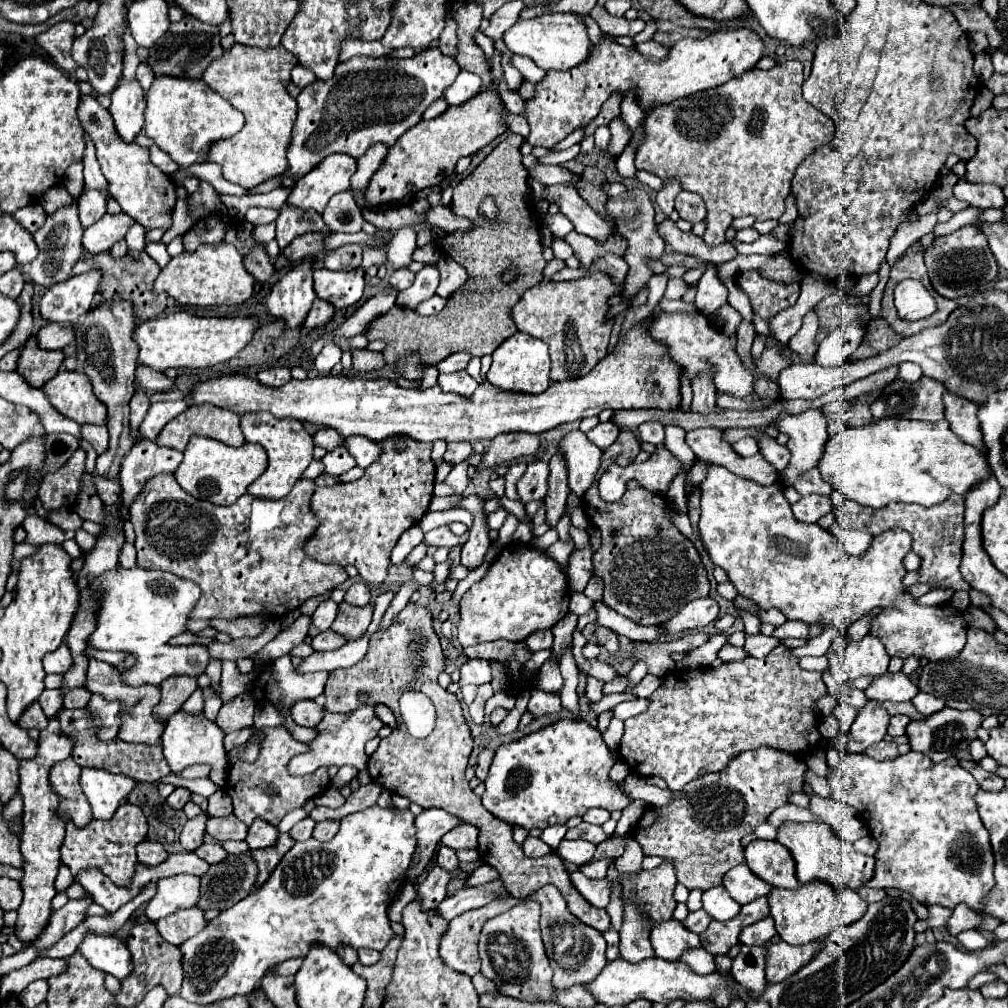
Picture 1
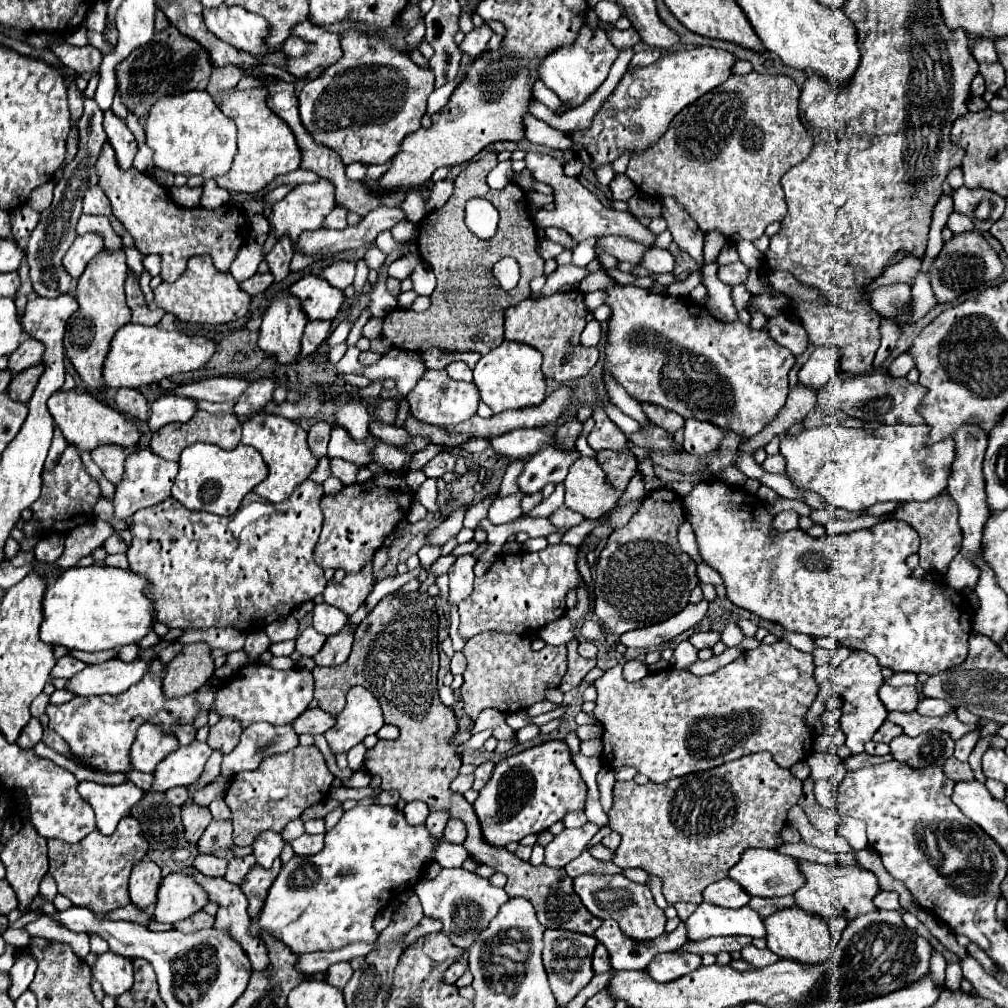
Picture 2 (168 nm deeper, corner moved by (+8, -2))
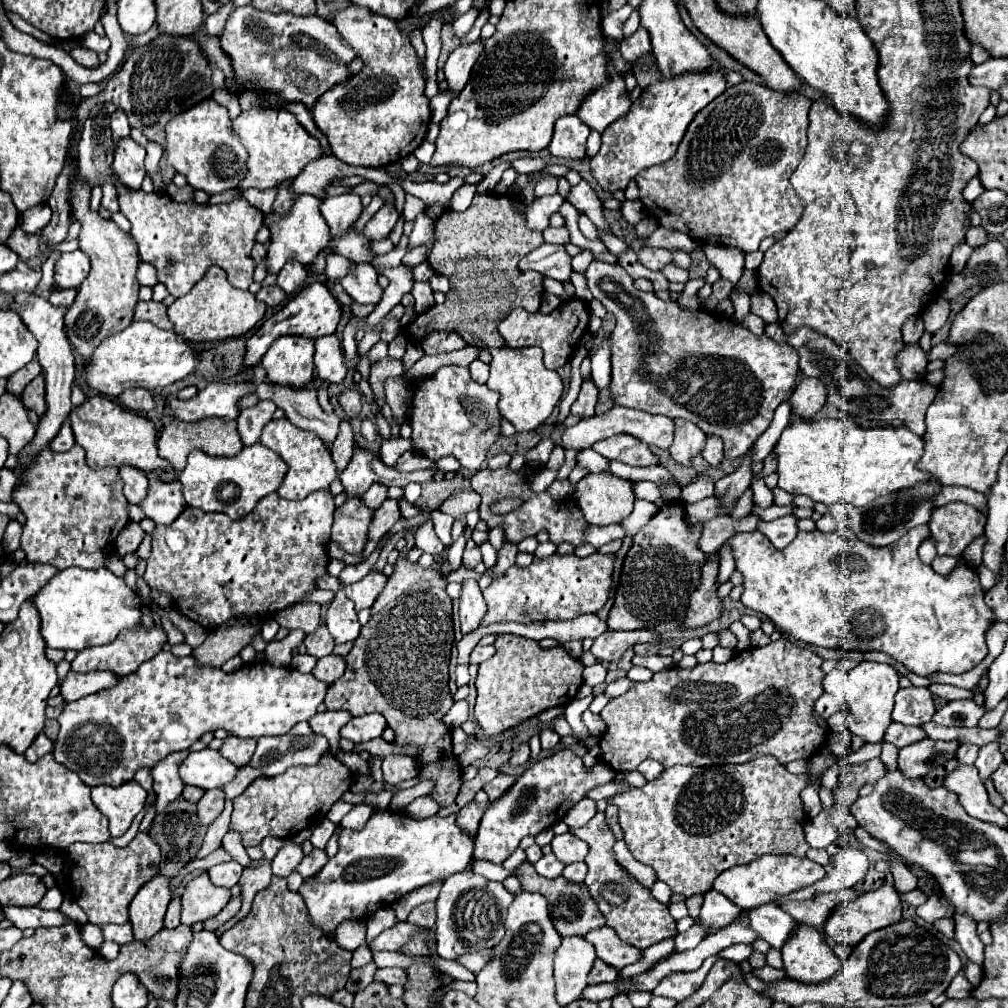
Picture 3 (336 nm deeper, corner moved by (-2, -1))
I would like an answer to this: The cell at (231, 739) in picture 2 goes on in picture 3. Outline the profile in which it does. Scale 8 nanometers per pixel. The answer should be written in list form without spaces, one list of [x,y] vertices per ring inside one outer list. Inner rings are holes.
[[[229,734],[225,740],[223,740],[223,746],[221,746],[221,754],[231,760],[235,766],[245,766],[253,752],[255,752],[255,746],[257,746],[257,740],[255,738],[239,738],[239,736],[233,736]]]

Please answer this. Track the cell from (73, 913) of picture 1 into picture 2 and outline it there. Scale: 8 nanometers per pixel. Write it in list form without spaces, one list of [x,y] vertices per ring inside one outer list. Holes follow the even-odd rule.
[[[21,955],[15,961],[15,965],[9,971],[11,985],[9,985],[7,995],[11,1001],[19,999],[19,995],[23,995],[29,989],[29,983],[33,981],[33,975],[35,975],[35,969],[37,969],[37,963],[33,961],[31,955]]]

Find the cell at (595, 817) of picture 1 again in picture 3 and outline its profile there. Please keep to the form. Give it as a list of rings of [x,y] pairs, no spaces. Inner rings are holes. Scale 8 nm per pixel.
[[[583,798],[583,802],[577,802],[577,806],[571,808],[571,810],[565,814],[563,822],[565,822],[569,828],[579,828],[579,826],[583,826],[585,822],[589,822],[595,814],[597,814],[595,800]]]

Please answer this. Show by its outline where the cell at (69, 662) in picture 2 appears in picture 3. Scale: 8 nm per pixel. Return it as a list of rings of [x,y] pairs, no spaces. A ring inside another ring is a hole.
[[[137,628],[133,632],[123,630],[123,634],[119,634],[111,644],[105,646],[93,646],[89,650],[83,650],[77,654],[77,658],[71,662],[71,670],[73,672],[93,672],[93,670],[111,670],[119,676],[127,676],[131,672],[135,672],[143,662],[147,662],[149,658],[153,658],[157,652],[161,652],[161,646],[167,642],[167,636],[163,632],[163,628],[153,628],[153,630],[145,630],[145,628]]]

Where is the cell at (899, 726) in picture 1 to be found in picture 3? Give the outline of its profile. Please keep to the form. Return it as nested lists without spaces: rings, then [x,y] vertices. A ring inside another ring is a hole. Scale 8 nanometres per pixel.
[[[893,722],[887,732],[885,732],[885,742],[891,742],[895,744],[897,748],[903,748],[907,744],[913,744],[913,742],[919,742],[923,740],[927,734],[923,734],[923,730],[919,726],[903,726],[903,724],[897,724]]]

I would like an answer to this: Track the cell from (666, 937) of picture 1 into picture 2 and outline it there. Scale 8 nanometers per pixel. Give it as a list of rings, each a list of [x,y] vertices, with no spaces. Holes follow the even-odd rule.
[[[661,953],[649,963],[647,973],[657,983],[669,983],[673,979],[679,979],[681,975],[689,975],[697,967],[701,967],[701,957],[699,955],[691,955],[691,953],[685,953],[685,955]]]

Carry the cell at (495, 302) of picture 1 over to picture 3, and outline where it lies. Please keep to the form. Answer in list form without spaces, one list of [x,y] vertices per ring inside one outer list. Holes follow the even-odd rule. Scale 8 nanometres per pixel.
[[[493,192],[475,194],[465,212],[449,208],[435,220],[435,244],[427,262],[435,272],[449,276],[451,290],[447,292],[447,302],[418,314],[405,328],[411,339],[420,341],[434,331],[469,332],[487,348],[503,348],[503,336],[497,330],[499,322],[519,306],[529,312],[539,310],[545,276],[535,270],[521,274],[517,264],[543,244],[543,236],[525,228],[525,218],[515,210],[513,198],[511,194]]]

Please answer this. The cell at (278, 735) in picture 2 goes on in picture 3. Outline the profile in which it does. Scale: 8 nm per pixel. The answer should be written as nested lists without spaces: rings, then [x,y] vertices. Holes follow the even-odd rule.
[[[299,722],[285,736],[259,738],[249,766],[261,770],[265,776],[275,776],[293,764],[315,764],[327,750],[329,742],[317,736],[307,722]]]

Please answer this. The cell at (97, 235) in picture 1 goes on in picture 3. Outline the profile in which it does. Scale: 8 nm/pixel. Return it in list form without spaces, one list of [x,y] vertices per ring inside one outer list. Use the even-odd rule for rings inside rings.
[[[75,250],[71,254],[63,254],[55,266],[53,286],[57,288],[77,288],[89,274],[91,260],[85,252]]]

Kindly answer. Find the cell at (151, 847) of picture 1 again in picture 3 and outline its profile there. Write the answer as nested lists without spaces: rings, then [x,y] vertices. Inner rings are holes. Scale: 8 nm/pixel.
[[[165,874],[153,876],[147,884],[141,886],[137,896],[129,906],[129,920],[135,930],[135,938],[149,940],[163,928],[165,910],[173,898],[169,888],[173,878]]]

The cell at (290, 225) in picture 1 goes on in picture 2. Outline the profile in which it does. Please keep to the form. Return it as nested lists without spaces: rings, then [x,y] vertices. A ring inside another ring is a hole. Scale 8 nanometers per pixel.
[[[281,237],[273,251],[265,257],[265,261],[269,263],[269,271],[275,277],[275,281],[283,281],[289,275],[289,263],[291,263],[291,241],[289,237]]]

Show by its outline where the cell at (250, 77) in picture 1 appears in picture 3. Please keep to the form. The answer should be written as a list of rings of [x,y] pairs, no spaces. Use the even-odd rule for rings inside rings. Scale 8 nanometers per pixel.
[[[253,106],[233,120],[233,130],[241,138],[241,144],[247,148],[249,154],[247,176],[239,182],[241,190],[267,190],[285,180],[293,180],[311,160],[321,156],[319,142],[311,134],[307,134],[307,130],[303,130],[303,126],[287,110]]]

